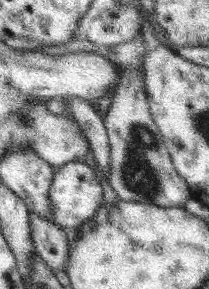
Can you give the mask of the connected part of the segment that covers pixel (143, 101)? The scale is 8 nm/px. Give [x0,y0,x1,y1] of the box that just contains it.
[58,28,191,208]

